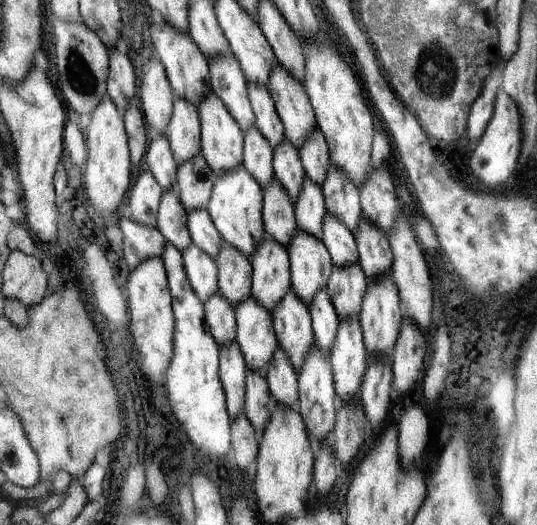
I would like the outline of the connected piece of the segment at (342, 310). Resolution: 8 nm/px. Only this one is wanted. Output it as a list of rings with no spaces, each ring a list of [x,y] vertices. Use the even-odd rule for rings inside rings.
[[[359,264],[347,268],[332,266],[327,292],[340,320],[358,318],[367,290],[367,279]]]

